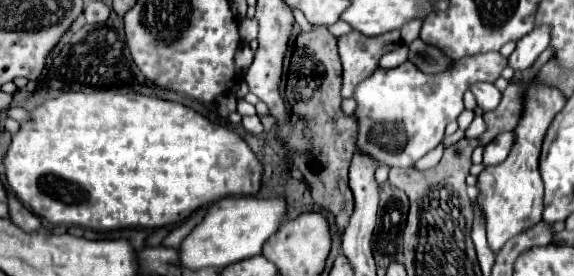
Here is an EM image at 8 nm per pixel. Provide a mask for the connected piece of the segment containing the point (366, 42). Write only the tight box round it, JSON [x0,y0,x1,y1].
[338,30,400,98]

